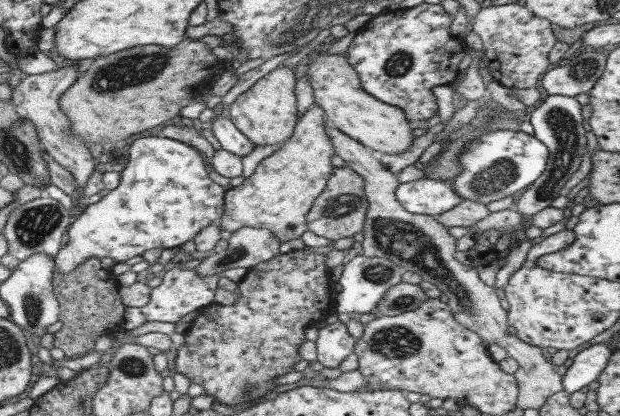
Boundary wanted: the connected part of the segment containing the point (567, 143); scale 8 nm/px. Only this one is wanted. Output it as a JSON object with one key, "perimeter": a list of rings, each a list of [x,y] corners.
{"perimeter":[[[548,95],[539,106],[532,107],[528,114],[528,122],[532,125],[533,135],[547,148],[548,160],[543,173],[515,200],[515,211],[521,216],[519,224],[526,229],[531,226],[531,218],[543,208],[550,206],[550,202],[558,196],[558,190],[572,173],[580,166],[580,158],[587,150],[580,115],[580,104],[574,97]]]}

